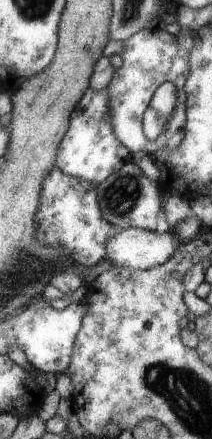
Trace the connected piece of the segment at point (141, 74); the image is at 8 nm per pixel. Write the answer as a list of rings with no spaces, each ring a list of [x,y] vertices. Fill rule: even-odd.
[[[155,18],[145,29],[133,34],[129,39],[124,41],[125,48],[120,54],[123,64],[119,69],[116,69],[115,75],[107,86],[107,89],[111,95],[112,126],[115,128],[115,134],[118,136],[120,143],[125,148],[128,148],[130,153],[146,152],[153,157],[160,146],[162,148],[174,148],[175,146],[180,146],[182,140],[184,140],[184,134],[186,134],[185,127],[187,126],[187,94],[184,94],[184,91],[186,91],[187,74],[190,70],[189,58],[195,42],[192,40],[192,36],[187,32],[182,32],[180,27],[176,26],[176,24],[170,26],[170,24],[166,24],[165,20]],[[164,83],[172,83],[178,88],[178,102],[176,102],[176,106],[180,106],[180,112],[176,110],[176,114],[180,114],[182,118],[172,118],[168,122],[168,134],[160,134],[160,138],[151,141],[147,138],[146,132],[143,131],[143,118],[150,108],[151,98],[154,96],[156,89]]]

